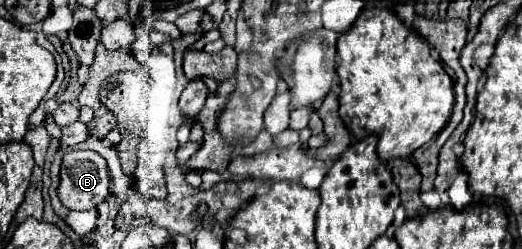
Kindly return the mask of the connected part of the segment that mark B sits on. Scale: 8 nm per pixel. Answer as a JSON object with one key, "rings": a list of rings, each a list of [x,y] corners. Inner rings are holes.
{"rings":[[[73,150],[63,156],[59,200],[69,210],[89,210],[109,196],[105,160],[93,150]]]}

